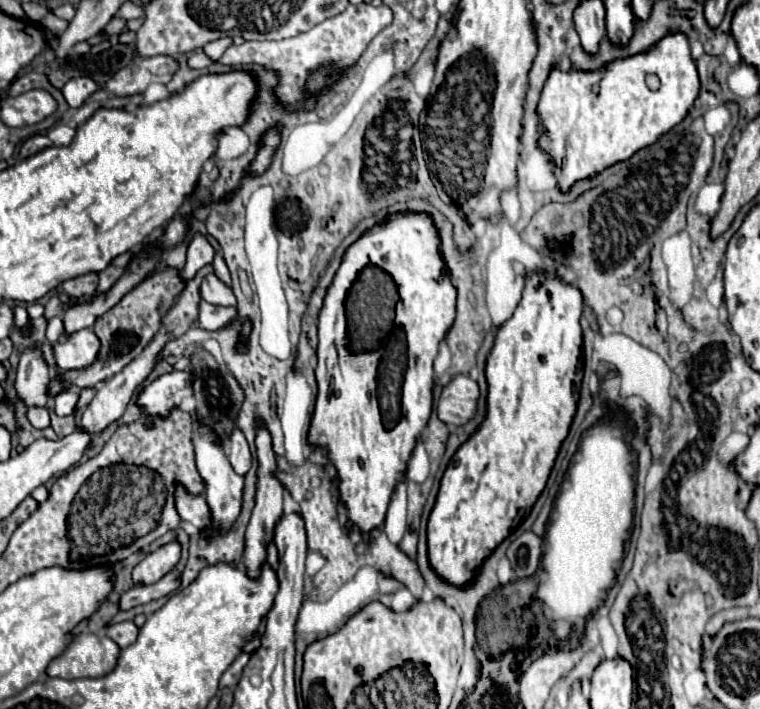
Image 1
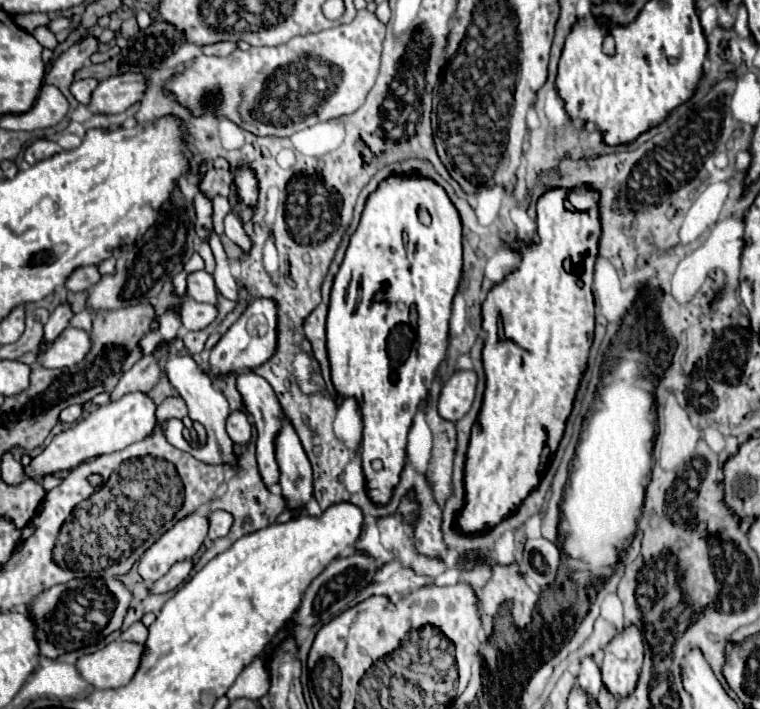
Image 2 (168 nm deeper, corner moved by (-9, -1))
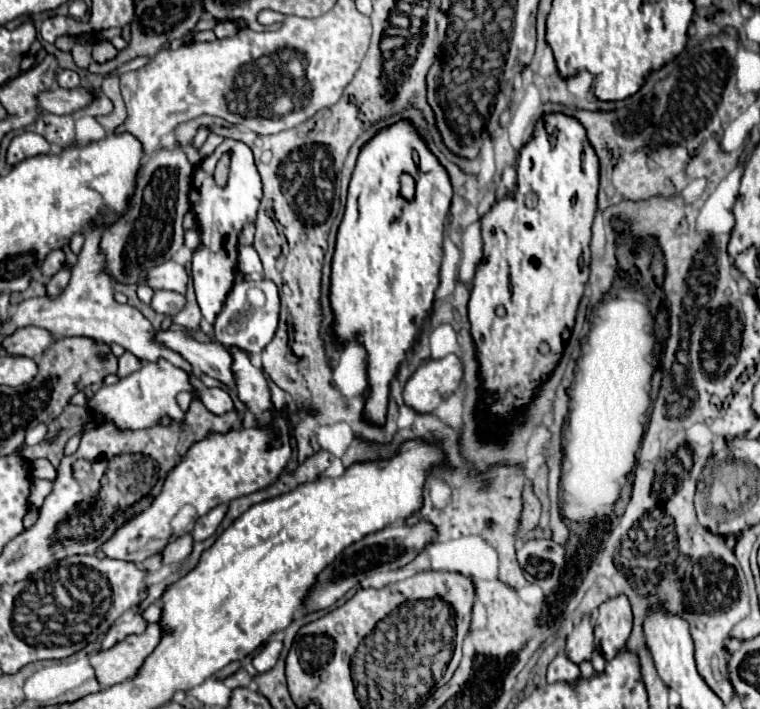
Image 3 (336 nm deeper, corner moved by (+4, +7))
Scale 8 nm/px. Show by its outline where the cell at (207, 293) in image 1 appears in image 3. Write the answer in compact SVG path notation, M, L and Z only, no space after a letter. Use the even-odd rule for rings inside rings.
M169 260L169 262L153 268L147 274L147 282L155 290L175 290L179 294L185 294L187 284L189 284L189 274L187 274L185 266Z

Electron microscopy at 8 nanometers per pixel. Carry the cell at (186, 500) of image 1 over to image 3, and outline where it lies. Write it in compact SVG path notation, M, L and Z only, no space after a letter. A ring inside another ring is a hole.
M219 504L219 506L215 506L209 514L197 518L195 528L193 528L193 538L195 538L195 540L205 540L205 538L209 538L211 534L215 534L215 530L217 530L217 526L221 524L225 512L227 512L227 504Z

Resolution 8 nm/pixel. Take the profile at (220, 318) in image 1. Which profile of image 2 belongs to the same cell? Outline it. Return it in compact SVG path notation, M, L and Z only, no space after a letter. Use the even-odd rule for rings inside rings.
M184 296L180 300L180 320L186 330L204 330L208 324L216 320L216 306L194 302L194 298Z

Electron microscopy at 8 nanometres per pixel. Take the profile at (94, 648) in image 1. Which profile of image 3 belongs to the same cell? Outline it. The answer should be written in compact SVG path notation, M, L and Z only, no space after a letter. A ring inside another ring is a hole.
M149 624L145 632L133 634L117 642L117 646L109 650L99 650L91 654L89 664L93 666L101 686L109 688L135 676L135 672L139 670L143 660L153 652L159 640L161 640L159 624Z

